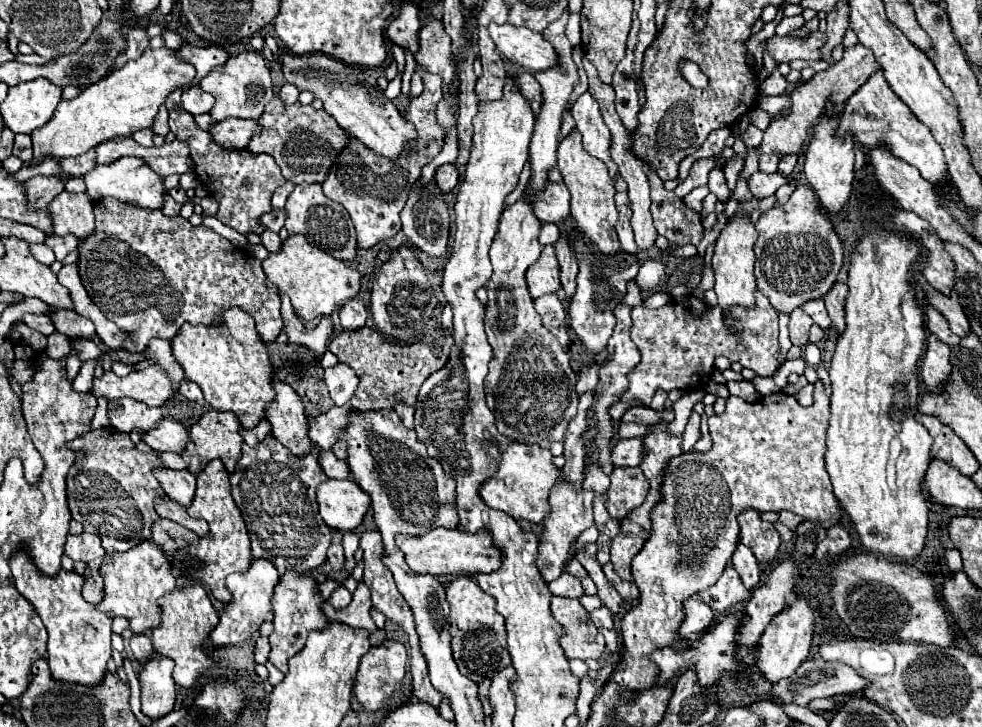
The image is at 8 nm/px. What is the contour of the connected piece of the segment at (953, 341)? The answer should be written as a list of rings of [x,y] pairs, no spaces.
[[[927,307],[925,311],[927,311],[927,329],[929,329],[933,335],[937,335],[943,343],[947,343],[949,347],[959,345],[961,337],[957,337],[957,335],[949,329],[947,319],[945,319],[939,311],[935,311],[933,307]]]

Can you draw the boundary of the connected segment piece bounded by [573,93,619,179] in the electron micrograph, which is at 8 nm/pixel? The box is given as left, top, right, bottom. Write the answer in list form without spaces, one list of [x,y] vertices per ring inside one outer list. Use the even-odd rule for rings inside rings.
[[[583,93],[577,103],[573,105],[573,117],[577,123],[577,131],[583,135],[583,147],[589,155],[601,159],[607,169],[609,169],[609,177],[615,179],[619,173],[617,163],[611,159],[609,147],[611,147],[611,135],[609,129],[605,127],[597,101],[593,101],[593,97],[589,93]]]

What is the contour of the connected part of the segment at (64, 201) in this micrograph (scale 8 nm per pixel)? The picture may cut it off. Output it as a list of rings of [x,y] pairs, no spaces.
[[[63,191],[47,209],[53,211],[57,219],[57,235],[75,235],[79,241],[87,239],[95,233],[95,215],[93,215],[93,201],[89,201],[87,193],[67,193]]]

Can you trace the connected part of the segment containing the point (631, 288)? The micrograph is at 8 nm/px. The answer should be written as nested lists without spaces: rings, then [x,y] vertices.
[[[629,281],[629,283],[627,283],[627,295],[623,297],[623,301],[621,301],[621,303],[629,305],[629,307],[635,307],[635,305],[641,305],[641,303],[643,303],[641,293],[639,293],[639,287],[637,287],[633,281]]]

